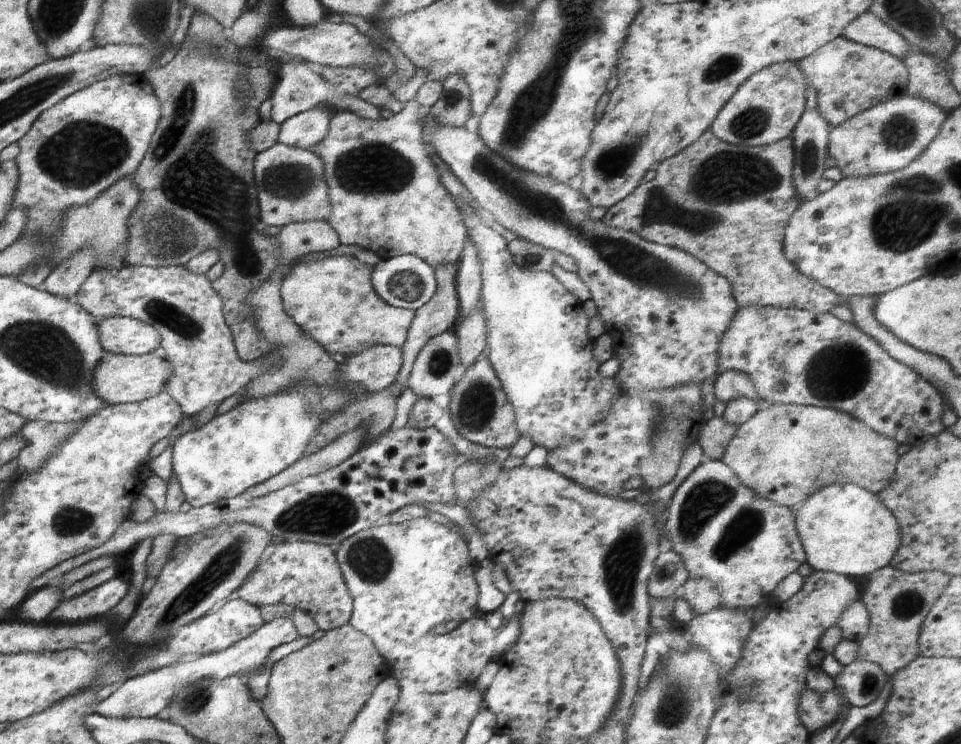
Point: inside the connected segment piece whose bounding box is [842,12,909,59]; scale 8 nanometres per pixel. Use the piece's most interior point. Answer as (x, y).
(867, 29)

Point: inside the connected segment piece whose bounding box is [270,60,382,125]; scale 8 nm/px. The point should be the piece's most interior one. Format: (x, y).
(298, 87)

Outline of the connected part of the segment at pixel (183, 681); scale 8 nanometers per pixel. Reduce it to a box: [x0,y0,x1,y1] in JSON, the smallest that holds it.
[94,616,299,719]

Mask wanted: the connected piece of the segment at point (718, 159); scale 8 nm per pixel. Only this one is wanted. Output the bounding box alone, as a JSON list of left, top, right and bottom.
[601,127,847,313]

